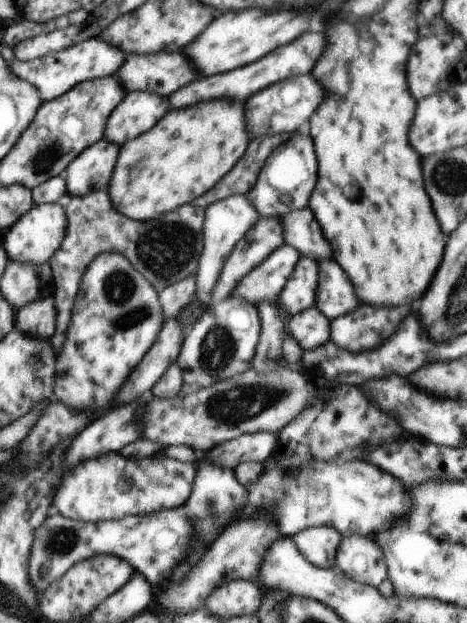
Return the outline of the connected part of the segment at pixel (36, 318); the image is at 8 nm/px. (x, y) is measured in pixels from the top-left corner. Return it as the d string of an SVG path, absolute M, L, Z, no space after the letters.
M52 292L18 311L16 329L36 339L49 340L56 329L56 310Z

